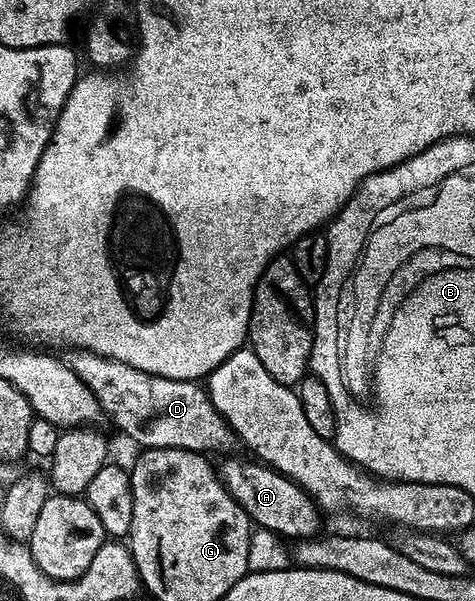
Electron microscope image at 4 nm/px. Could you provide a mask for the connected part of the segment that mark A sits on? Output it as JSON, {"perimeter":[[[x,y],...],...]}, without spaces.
{"perimeter":[[[229,456],[220,463],[219,473],[221,482],[227,492],[247,512],[250,523],[262,530],[269,530],[282,539],[300,540],[311,538],[318,533],[321,526],[322,511],[316,502],[310,498],[309,493],[302,486],[297,486],[284,474],[266,466],[257,460],[244,462],[241,458]]]}

